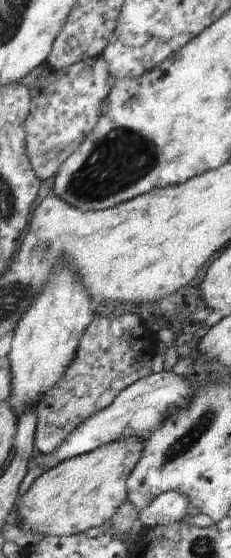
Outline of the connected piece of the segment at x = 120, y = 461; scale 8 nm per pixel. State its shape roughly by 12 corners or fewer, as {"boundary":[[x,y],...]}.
{"boundary":[[128,437],[48,468],[20,528],[67,537],[127,500],[144,447]]}

